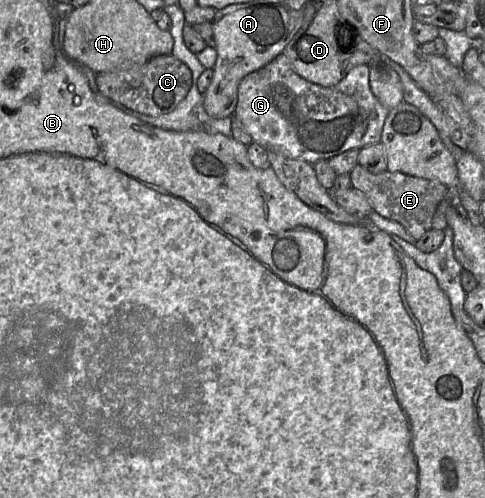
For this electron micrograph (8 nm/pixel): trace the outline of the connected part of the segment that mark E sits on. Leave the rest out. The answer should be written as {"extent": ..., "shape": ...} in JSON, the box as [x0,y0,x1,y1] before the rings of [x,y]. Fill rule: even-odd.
{"extent":[349,165,451,240],"shape":[[[356,165],[349,173],[351,187],[360,190],[368,199],[372,209],[382,217],[400,223],[414,240],[432,229],[432,218],[440,202],[449,198],[451,191],[444,184],[423,178],[387,170],[372,174]]]}

